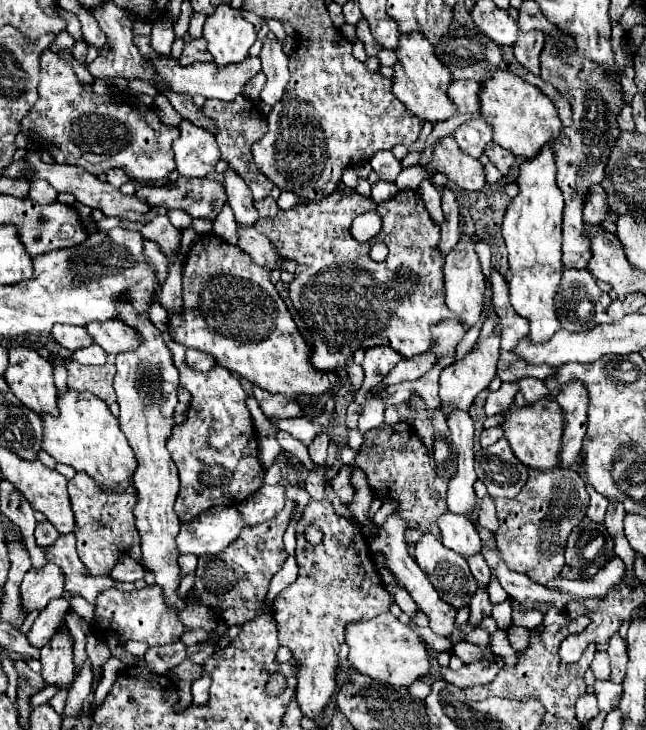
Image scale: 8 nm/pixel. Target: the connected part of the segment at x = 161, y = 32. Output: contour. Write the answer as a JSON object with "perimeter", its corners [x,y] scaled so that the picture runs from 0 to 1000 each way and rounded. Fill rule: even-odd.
{"perimeter":[[[249,26],[237,32],[237,45],[234,45],[234,62],[243,73],[249,75],[262,75],[265,73],[265,62],[271,55],[268,45],[268,32],[262,26],[249,29]]]}

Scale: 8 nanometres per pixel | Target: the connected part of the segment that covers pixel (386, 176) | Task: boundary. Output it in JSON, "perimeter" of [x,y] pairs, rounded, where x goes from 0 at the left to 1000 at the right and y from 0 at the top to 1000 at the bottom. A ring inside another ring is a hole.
{"perimeter":[[[580,210],[577,221],[574,221],[577,234],[587,240],[587,245],[593,248],[611,248],[615,240],[621,237],[621,223],[608,215],[608,210]]]}

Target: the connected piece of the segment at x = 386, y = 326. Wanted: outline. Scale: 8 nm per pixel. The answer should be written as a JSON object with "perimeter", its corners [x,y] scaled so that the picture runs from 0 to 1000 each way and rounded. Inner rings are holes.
{"perimeter":[[[531,259],[515,264],[515,270],[503,270],[503,275],[494,275],[491,281],[463,278],[447,289],[432,289],[423,303],[401,300],[395,314],[420,327],[438,355],[460,358],[460,371],[454,388],[447,390],[447,401],[457,423],[472,440],[475,453],[481,456],[481,497],[494,508],[515,508],[522,503],[531,503],[534,495],[546,489],[556,475],[571,478],[580,473],[602,473],[630,492],[661,484],[673,473],[670,459],[664,453],[667,445],[676,445],[689,437],[704,437],[704,432],[689,418],[683,379],[683,363],[689,358],[686,347],[676,338],[680,308],[667,303],[649,262],[618,262],[608,273],[580,281],[574,270],[562,270],[546,259]],[[577,286],[584,286],[593,300],[590,319],[577,330],[556,333],[543,325],[543,305],[553,295]],[[584,330],[593,330],[602,338],[602,349],[593,360],[580,360],[571,352],[574,333]]]}

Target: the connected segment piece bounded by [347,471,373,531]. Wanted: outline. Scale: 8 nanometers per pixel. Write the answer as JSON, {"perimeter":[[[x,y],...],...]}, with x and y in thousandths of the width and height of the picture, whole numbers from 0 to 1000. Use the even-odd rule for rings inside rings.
{"perimeter":[[[546,645],[543,659],[546,659],[546,667],[550,667],[550,684],[537,695],[543,697],[543,703],[550,703],[550,708],[559,719],[565,719],[571,727],[577,727],[577,714],[568,711],[568,700],[574,695],[577,675],[571,675],[571,664],[568,664],[565,651],[559,645]]]}

